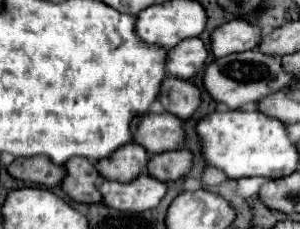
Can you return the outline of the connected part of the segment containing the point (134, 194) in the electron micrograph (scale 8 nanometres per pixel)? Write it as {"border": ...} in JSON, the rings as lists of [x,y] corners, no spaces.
{"border":[[[147,173],[139,175],[135,181],[129,183],[117,183],[117,181],[97,181],[97,189],[103,195],[103,203],[119,209],[119,211],[149,211],[155,209],[161,201],[161,197],[167,191],[167,185],[163,181],[157,181],[155,177],[149,177]]]}

